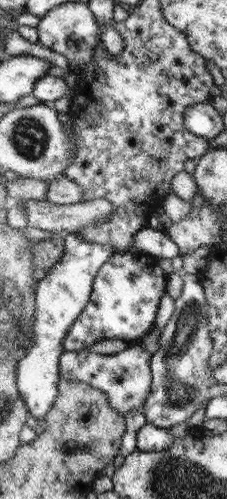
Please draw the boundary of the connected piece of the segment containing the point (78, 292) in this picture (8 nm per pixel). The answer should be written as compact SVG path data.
M63 234L63 238L63 257L59 263L49 268L45 277L37 283L36 314L32 335L30 335L30 349L20 359L17 367L19 393L27 402L27 409L31 415L40 422L49 413L57 397L57 385L61 378L58 365L64 352L64 337L79 314L86 308L99 268L114 253L111 246L86 242L75 234Z

